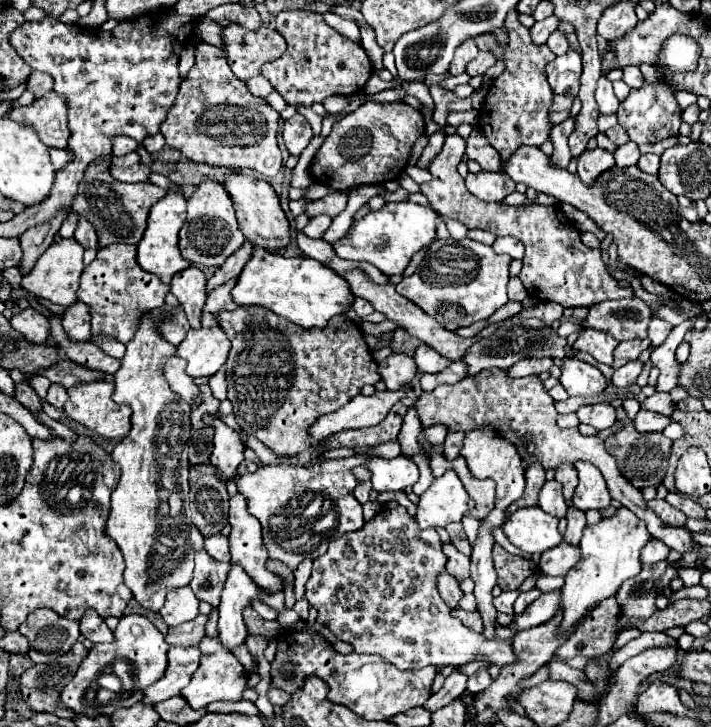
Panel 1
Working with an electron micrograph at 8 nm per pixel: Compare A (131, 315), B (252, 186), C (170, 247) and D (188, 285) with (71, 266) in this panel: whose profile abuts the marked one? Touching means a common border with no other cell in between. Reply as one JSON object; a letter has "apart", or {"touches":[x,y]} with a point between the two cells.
{"A":{"touches":[79,283]},"B":"apart","C":"apart","D":"apart"}

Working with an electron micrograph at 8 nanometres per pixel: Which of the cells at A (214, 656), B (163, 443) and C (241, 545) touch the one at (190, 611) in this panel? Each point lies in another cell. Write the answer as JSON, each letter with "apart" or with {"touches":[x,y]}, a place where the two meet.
{"A":"apart","B":{"touches":[169,592]},"C":"apart"}

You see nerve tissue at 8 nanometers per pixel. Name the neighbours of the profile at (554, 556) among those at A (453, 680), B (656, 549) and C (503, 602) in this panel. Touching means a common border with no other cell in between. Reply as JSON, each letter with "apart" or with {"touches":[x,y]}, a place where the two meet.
{"A":"apart","B":"apart","C":"apart"}

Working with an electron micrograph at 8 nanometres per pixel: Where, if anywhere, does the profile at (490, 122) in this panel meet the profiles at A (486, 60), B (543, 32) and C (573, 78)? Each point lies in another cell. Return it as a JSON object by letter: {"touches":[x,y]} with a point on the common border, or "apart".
{"A":{"touches":[491,51]},"B":{"touches":[533,40]},"C":{"touches":[546,76]}}

